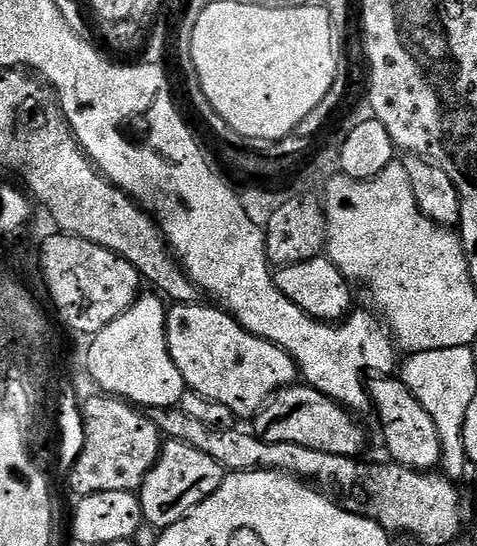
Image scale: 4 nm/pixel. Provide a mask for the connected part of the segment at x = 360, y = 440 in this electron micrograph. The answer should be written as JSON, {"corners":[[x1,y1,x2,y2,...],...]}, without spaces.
{"corners":[[305,384,286,386,279,390,252,422,252,433,272,444,301,444,316,452,332,452,332,456,358,458,366,446,366,430,355,415,324,392]]}

